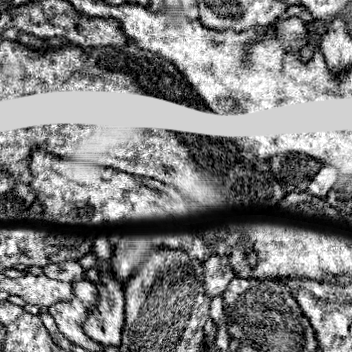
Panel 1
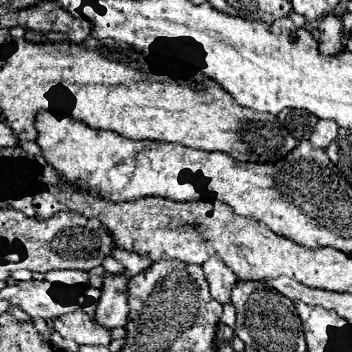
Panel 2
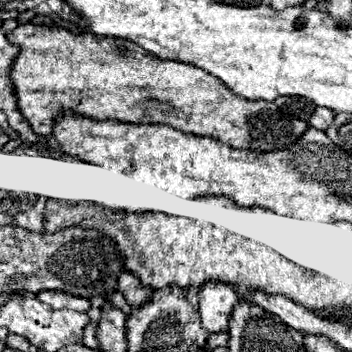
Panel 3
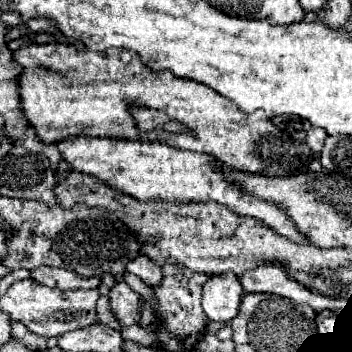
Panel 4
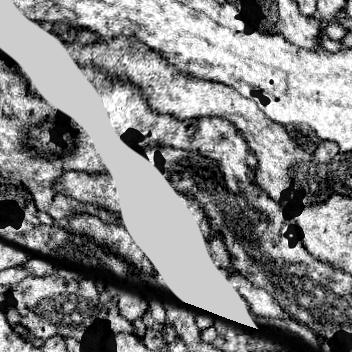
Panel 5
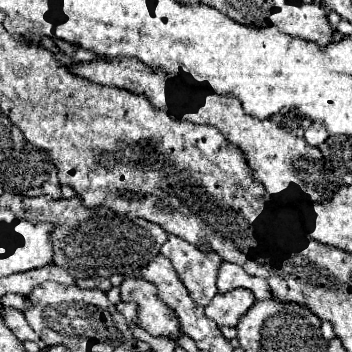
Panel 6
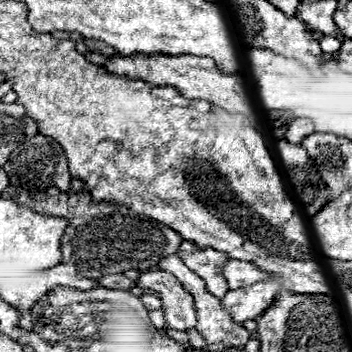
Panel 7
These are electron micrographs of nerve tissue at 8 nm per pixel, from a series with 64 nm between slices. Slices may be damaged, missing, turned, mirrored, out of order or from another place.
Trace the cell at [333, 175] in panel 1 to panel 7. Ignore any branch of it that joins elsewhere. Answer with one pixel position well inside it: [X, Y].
[301, 127]

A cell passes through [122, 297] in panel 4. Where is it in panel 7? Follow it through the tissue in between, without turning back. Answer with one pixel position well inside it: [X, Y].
[180, 311]

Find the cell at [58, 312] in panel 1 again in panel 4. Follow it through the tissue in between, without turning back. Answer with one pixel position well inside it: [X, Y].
[109, 342]

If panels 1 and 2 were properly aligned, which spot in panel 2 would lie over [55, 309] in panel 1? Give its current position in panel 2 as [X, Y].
[56, 314]

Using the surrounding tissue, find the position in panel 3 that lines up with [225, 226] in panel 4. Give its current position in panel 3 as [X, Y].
[224, 234]

